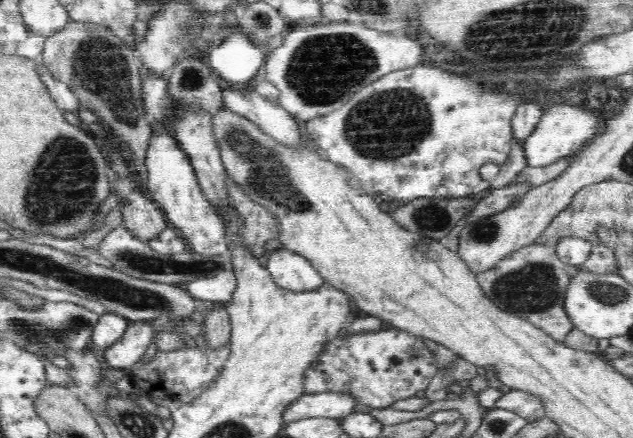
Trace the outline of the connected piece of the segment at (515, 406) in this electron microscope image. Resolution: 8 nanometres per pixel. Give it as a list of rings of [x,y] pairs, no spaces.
[[[510,390],[508,393],[502,394],[493,403],[493,408],[514,411],[529,422],[538,421],[545,415],[540,398],[520,390]]]

